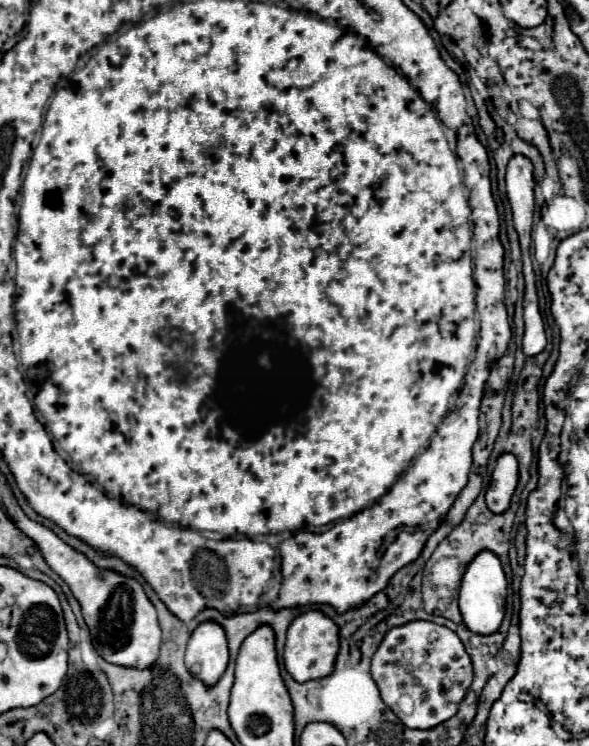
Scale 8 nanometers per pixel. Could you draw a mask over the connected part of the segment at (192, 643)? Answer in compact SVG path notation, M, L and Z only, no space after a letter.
M203 622L191 634L185 654L185 664L189 672L201 680L205 686L219 682L227 668L229 650L223 628L215 622Z

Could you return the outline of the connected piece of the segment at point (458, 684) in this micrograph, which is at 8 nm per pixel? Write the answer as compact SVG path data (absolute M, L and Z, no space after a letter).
M415 620L415 622L403 624L399 628L393 628L391 632L387 632L387 636L383 638L383 642L379 644L379 648L373 656L371 674L381 692L383 702L397 714L397 718L407 728L419 728L419 730L435 728L441 722L455 716L459 710L459 702L465 698L465 694L473 682L471 658L465 652L461 638L445 626L425 622L425 620Z

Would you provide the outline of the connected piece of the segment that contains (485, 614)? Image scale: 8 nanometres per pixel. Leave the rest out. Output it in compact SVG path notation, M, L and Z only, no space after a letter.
M479 552L479 556L475 556L475 560L471 560L471 564L467 566L459 592L459 610L463 614L465 626L481 636L497 632L503 620L505 596L507 596L507 580L499 558L493 552Z

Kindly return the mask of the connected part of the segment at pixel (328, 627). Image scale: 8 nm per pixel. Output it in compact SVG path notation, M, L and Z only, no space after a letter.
M309 610L293 620L287 631L287 642L283 650L283 662L287 672L299 672L301 684L329 676L333 672L335 656L339 652L339 628L321 612Z

